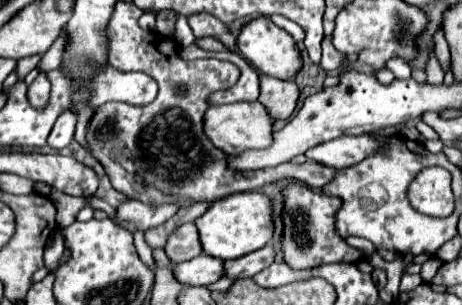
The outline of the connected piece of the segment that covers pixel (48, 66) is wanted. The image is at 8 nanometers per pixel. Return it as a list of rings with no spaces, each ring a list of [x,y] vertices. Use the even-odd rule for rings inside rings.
[[[61,35],[56,39],[51,48],[42,56],[36,68],[34,68],[26,76],[26,79],[24,79],[28,86],[34,81],[38,74],[49,72],[60,67],[66,45],[67,39],[64,35]]]

